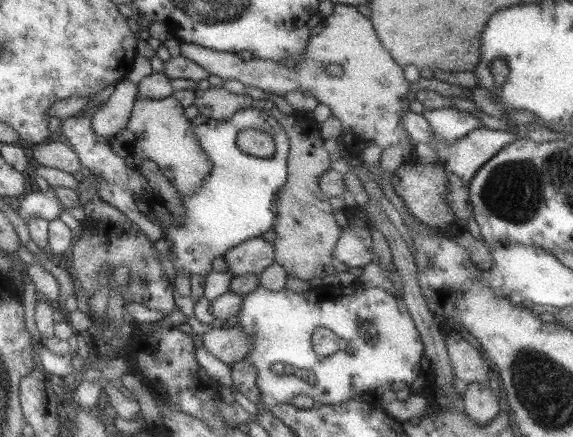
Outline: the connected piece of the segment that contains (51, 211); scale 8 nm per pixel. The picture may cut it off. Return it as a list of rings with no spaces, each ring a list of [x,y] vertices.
[[[52,187],[47,191],[29,192],[27,195],[19,197],[19,207],[17,214],[24,220],[26,224],[30,218],[42,218],[49,222],[57,219],[60,212],[63,212],[64,206],[60,204]]]

